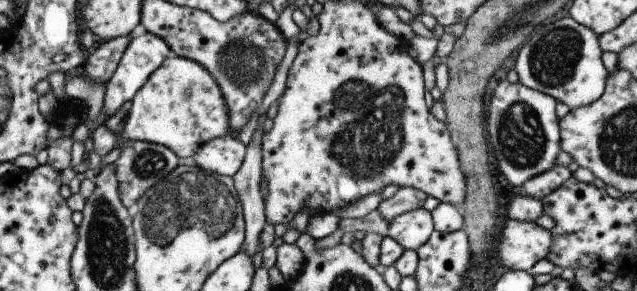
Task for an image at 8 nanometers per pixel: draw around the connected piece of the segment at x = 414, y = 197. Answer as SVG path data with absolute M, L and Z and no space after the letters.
M402 187L388 200L381 200L377 207L378 214L384 218L384 222L390 224L390 220L396 216L421 208L426 198L427 195L416 188Z

